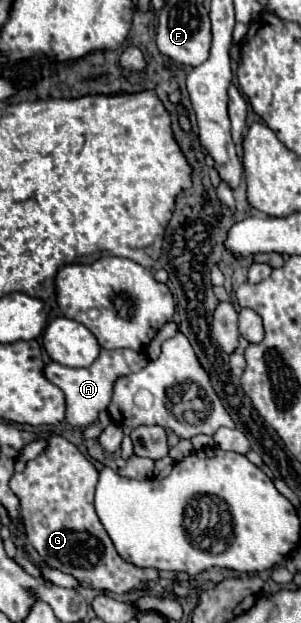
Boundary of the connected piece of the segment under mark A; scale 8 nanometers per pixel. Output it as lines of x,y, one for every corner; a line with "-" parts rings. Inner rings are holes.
101,349
99,357
95,359
95,363
87,369
71,369
59,363
49,363
45,365
45,377
55,383
63,393
65,393
65,401
67,401
67,423
73,427
89,427
97,421
99,413
103,409
107,409
107,405
111,403
111,393
113,393
113,383
117,377
135,373
137,369
143,369
149,363
147,355
141,351
133,351
133,349

